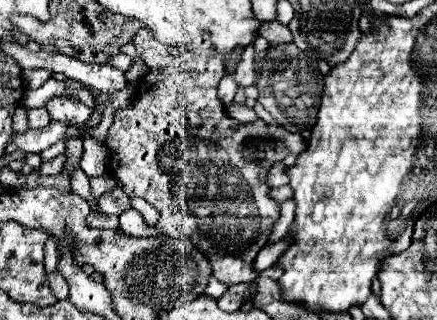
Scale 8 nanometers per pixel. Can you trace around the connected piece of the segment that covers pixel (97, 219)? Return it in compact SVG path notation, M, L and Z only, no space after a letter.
M90 212L88 226L92 226L92 228L114 228L114 230L118 228L120 230L116 216L106 216L106 214L96 214L96 212Z

